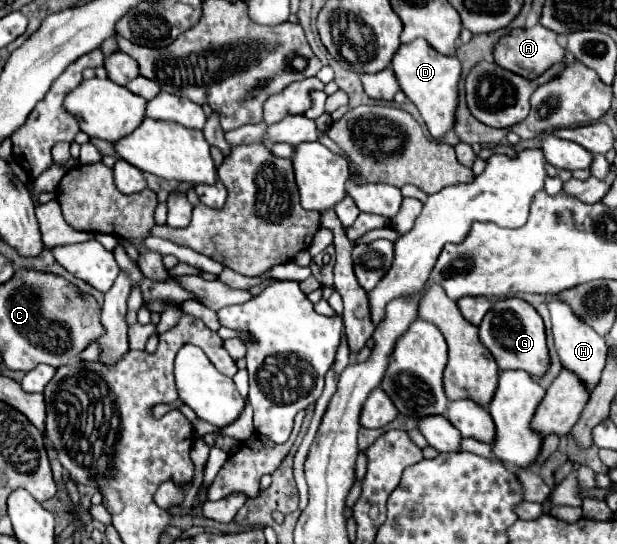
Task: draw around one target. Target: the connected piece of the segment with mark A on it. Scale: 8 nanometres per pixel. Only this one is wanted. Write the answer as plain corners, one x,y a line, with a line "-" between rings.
535,24
533,28
517,28
517,30
511,30
509,34
505,34
495,44
493,58
501,68
511,70
513,74
519,74
527,80
533,80
539,74
543,74
547,68
551,68
553,64
559,64
565,58
565,50
559,46
555,32
543,28
541,24

